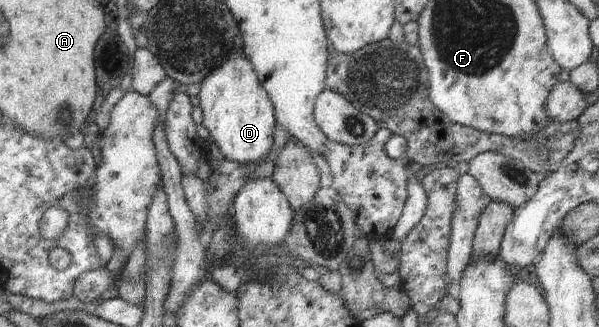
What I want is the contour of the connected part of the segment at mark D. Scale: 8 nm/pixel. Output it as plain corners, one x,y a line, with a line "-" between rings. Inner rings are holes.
232,51
226,63
204,79
198,95
203,110
202,125
208,130
209,139
222,151
224,159
242,165
264,163
268,159
274,149
275,105
244,52

